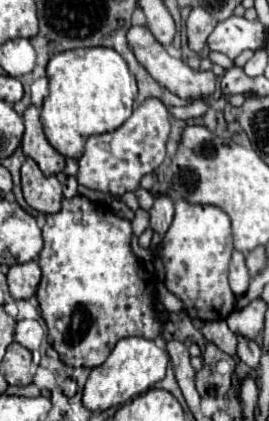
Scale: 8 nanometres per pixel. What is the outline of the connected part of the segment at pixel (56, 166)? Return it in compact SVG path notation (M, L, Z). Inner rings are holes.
M29 105L25 109L25 113L23 113L25 135L21 141L21 149L27 157L31 157L39 165L39 169L45 175L57 175L65 167L65 157L49 145L49 141L43 133L41 121L39 121L39 113L41 113L41 109L37 105Z

